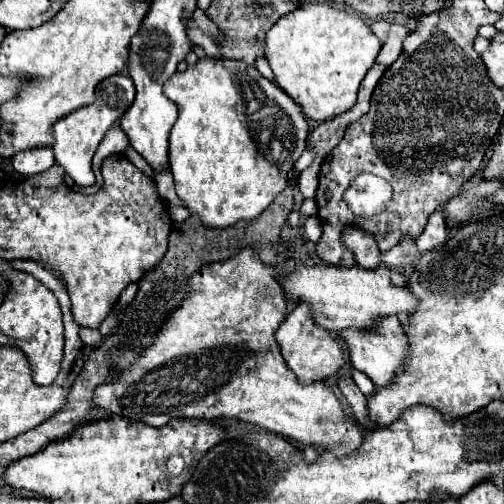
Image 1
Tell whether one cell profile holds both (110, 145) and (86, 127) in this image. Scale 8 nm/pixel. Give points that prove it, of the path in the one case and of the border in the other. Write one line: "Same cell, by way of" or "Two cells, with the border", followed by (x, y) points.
Two cells, with the border (76, 185), (79, 187), (90, 187), (95, 184), (96, 178), (91, 167), (94, 154), (100, 142), (103, 141), (104, 136), (118, 122)

